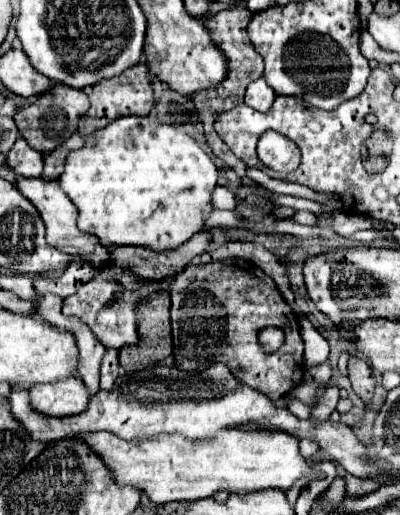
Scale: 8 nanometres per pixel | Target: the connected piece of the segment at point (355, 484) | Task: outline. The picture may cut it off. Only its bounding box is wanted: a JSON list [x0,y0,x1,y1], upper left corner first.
[342,469,378,497]

